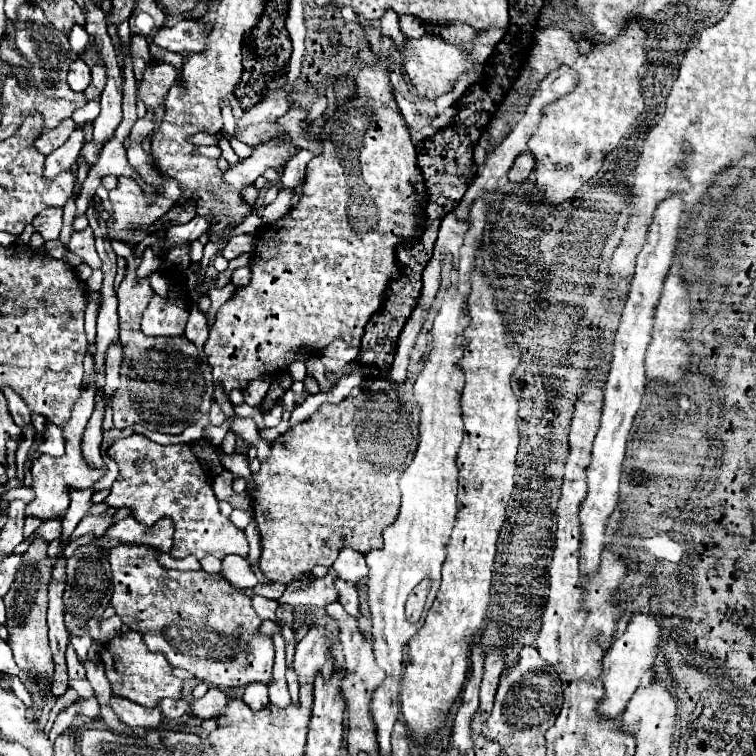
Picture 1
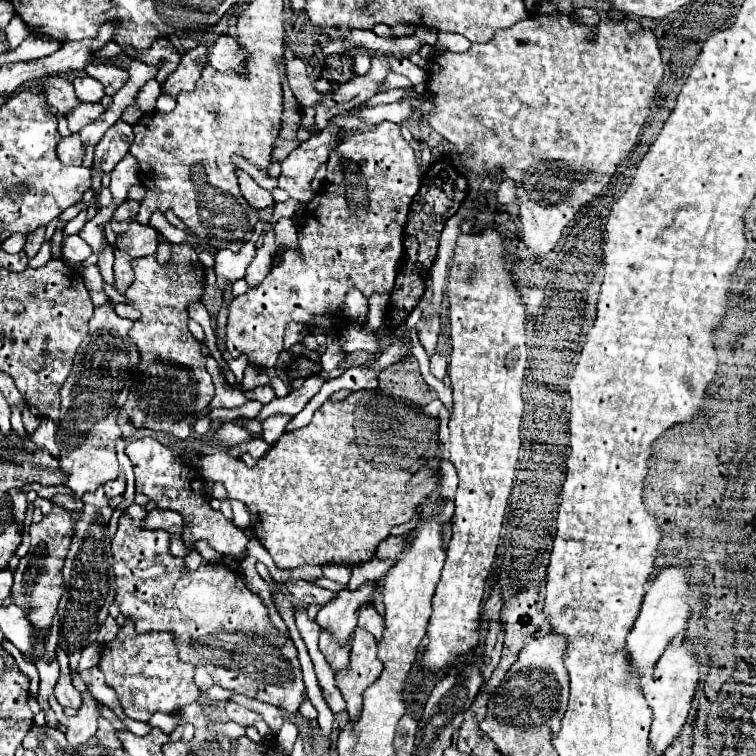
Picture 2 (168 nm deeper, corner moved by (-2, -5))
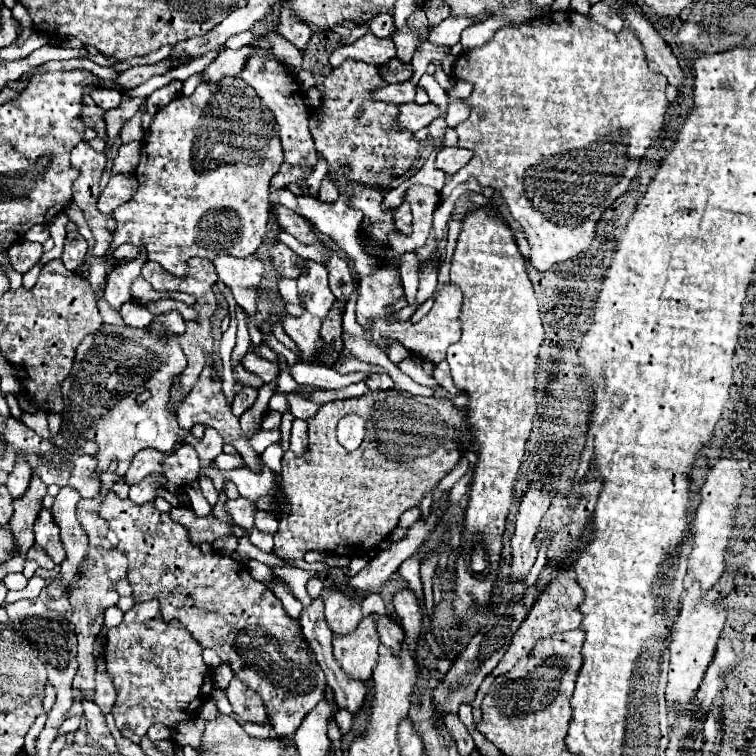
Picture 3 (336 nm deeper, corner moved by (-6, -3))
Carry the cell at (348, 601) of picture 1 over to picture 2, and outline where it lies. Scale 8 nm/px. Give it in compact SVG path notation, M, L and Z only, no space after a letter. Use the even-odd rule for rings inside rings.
M366 604L360 610L356 610L356 616L358 616L358 626L368 630L370 634L374 634L380 640L380 634L382 634L382 628L384 628L384 620L376 612L376 608L372 604Z

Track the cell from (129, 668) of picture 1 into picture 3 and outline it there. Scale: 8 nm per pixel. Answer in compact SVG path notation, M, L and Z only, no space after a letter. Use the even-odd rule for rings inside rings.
M156 600L134 604L134 608L124 614L124 620L108 632L104 662L118 694L112 708L116 728L124 738L132 740L134 744L140 744L140 740L146 736L152 724L164 724L168 728L174 728L178 722L194 720L202 704L208 700L210 692L214 690L212 670L202 660L202 646L178 620L172 622L160 620L160 604Z

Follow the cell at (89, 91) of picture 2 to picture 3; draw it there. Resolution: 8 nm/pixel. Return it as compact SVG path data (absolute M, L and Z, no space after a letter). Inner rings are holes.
M96 88L96 92L92 92L90 96L104 110L118 108L120 102L122 102L122 92L116 90L116 88Z

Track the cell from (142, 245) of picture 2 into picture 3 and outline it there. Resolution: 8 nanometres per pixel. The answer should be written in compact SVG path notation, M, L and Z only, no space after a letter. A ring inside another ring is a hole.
M140 252L140 258L136 258L132 262L114 264L112 272L108 274L108 284L106 284L106 292L104 292L104 300L114 310L120 310L122 304L132 300L128 288L130 288L132 280L136 280L136 276L140 276L144 262L146 262L146 256L144 256L144 252Z

